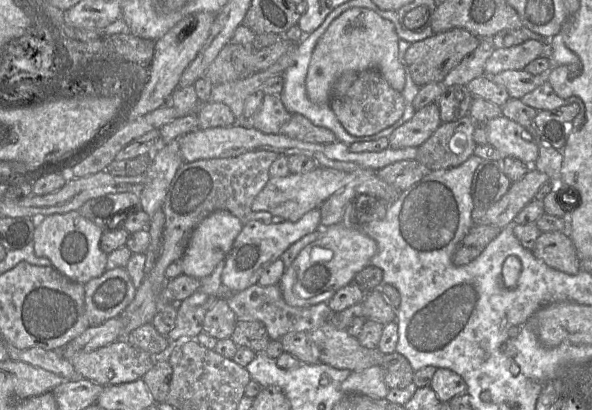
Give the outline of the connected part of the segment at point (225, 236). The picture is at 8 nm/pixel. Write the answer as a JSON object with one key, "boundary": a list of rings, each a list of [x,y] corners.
{"boundary":[[[216,210],[192,231],[182,256],[183,274],[201,279],[210,275],[231,250],[243,224],[232,213]]]}

